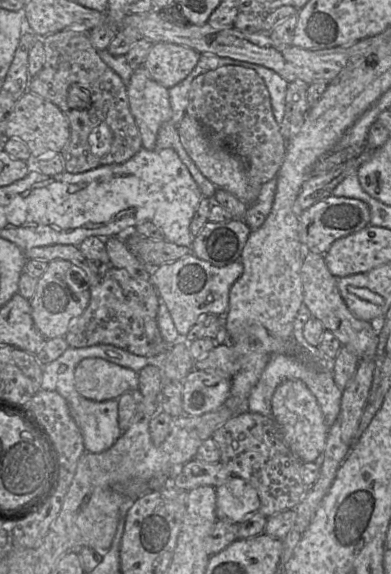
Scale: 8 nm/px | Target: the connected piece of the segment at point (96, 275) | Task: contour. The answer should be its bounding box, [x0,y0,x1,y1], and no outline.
[23,244,169,356]

